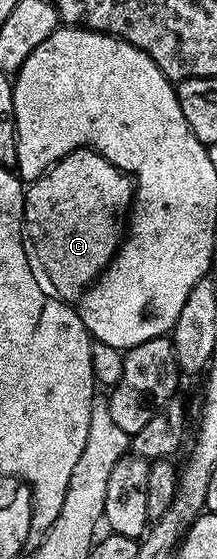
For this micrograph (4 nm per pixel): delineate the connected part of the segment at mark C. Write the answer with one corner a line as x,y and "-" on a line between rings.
91,148
65,154
49,171
26,185
25,232
34,257
47,270
50,287
61,300
78,301
110,266
125,241
132,212
132,177

